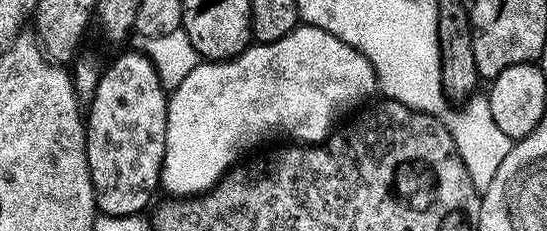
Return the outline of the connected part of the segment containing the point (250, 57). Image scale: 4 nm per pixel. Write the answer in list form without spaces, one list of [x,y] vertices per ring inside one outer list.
[[[303,23],[301,26],[292,29],[284,38],[280,38],[271,44],[251,43],[250,47],[244,49],[240,55],[234,56],[231,60],[199,62],[186,75],[184,82],[180,82],[178,87],[173,89],[166,105],[166,149],[164,150],[164,162],[162,163],[161,187],[163,189],[167,188],[170,191],[167,193],[174,198],[179,196],[196,196],[199,192],[210,191],[234,167],[236,161],[241,157],[238,155],[245,148],[253,146],[258,132],[287,132],[291,136],[289,138],[291,141],[303,146],[321,144],[331,132],[335,131],[336,125],[339,123],[338,116],[344,115],[345,112],[351,111],[350,113],[353,113],[359,106],[365,105],[371,99],[369,96],[376,92],[377,88],[378,76],[374,72],[373,66],[368,62],[368,58],[364,58],[364,54],[360,54],[352,46],[348,46],[348,42],[328,34],[328,30],[318,28],[315,24]]]

